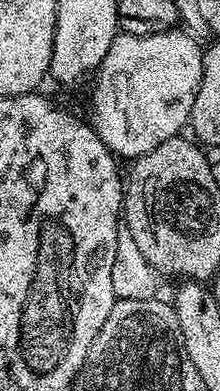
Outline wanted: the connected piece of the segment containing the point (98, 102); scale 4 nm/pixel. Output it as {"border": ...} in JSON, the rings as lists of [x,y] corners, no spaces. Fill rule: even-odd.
{"border":[[[170,30],[159,34],[127,34],[121,32],[111,42],[111,50],[92,77],[93,117],[91,123],[99,138],[118,157],[136,158],[155,150],[159,142],[178,135],[189,123],[191,106],[195,106],[195,94],[199,94],[199,82],[203,78],[203,48],[197,45],[188,31]]]}

